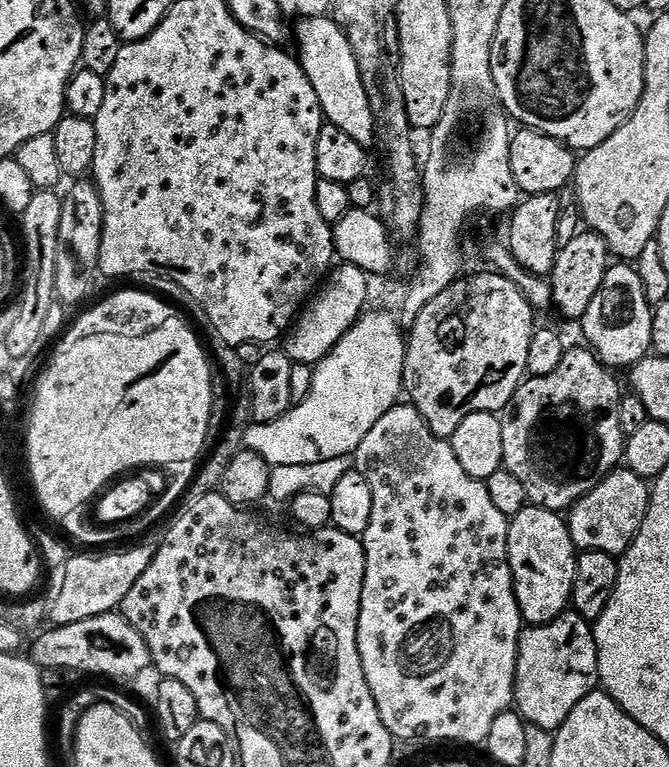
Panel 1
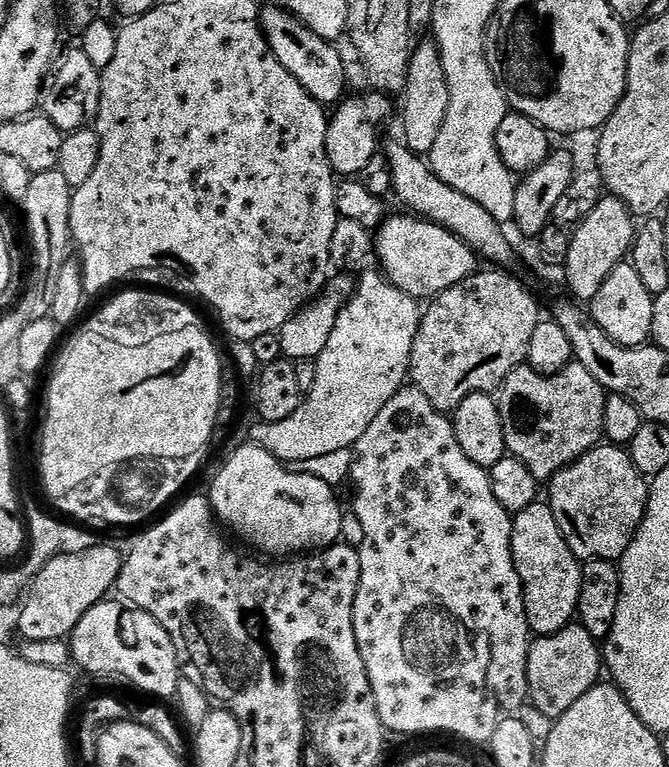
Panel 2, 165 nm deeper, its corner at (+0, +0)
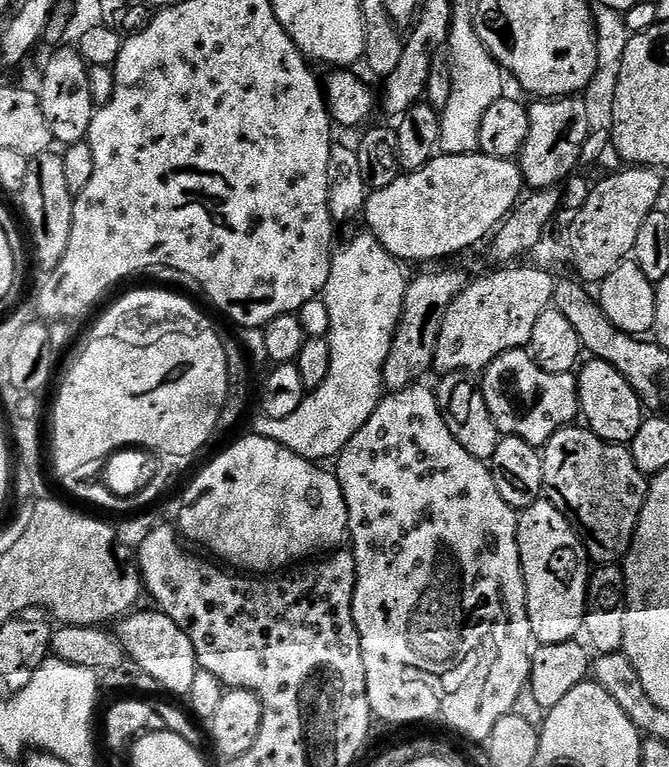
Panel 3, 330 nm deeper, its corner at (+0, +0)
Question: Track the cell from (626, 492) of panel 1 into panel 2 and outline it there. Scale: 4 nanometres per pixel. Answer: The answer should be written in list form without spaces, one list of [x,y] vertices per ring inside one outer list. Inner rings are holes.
[[[601,442],[591,448],[582,458],[578,458],[570,466],[566,466],[557,476],[547,481],[548,509],[554,514],[554,522],[562,530],[570,550],[576,555],[577,560],[619,561],[626,554],[638,526],[642,526],[642,518],[646,514],[648,505],[648,490],[650,484],[645,476],[634,466],[627,451],[623,447],[607,442]]]

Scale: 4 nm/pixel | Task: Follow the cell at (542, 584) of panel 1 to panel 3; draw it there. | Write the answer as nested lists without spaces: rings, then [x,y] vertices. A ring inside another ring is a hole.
[[[546,498],[535,500],[516,522],[520,569],[526,586],[526,606],[537,645],[577,639],[584,631],[590,561],[572,524]]]

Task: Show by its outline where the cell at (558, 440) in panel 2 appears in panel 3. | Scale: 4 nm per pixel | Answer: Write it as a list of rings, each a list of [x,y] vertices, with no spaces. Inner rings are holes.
[[[515,348],[494,358],[494,362],[490,362],[490,366],[484,369],[479,385],[486,398],[486,410],[490,410],[490,418],[494,418],[494,426],[500,431],[501,437],[522,438],[522,442],[538,450],[543,449],[544,445],[550,442],[550,438],[558,434],[558,430],[575,425],[580,416],[576,376],[570,372],[550,374],[542,370],[533,360],[531,351],[522,348]]]

